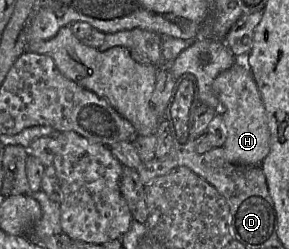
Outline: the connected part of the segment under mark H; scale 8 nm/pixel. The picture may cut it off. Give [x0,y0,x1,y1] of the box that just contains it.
[212,62,270,165]

